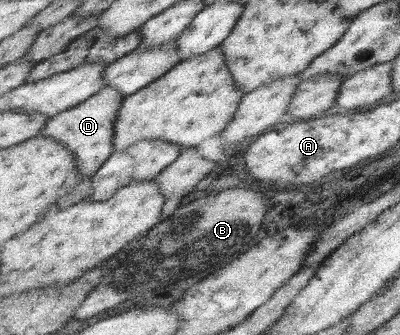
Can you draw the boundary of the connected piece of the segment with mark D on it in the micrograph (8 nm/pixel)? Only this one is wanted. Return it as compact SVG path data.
M103 87L101 92L74 106L75 108L48 119L39 135L53 137L64 144L71 152L74 152L80 175L93 177L114 154L114 128L124 100L126 97L120 93L119 89Z

